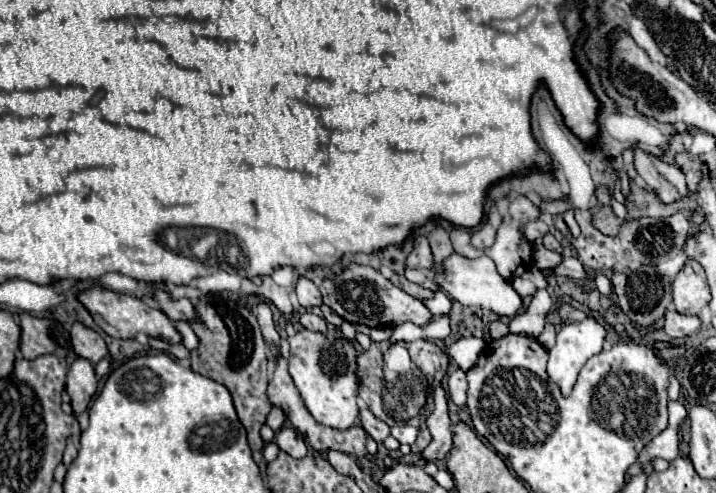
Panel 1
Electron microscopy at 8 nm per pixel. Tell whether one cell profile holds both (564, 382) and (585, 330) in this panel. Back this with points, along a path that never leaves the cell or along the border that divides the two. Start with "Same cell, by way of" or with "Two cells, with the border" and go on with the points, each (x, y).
Same cell, by way of (571, 356)

